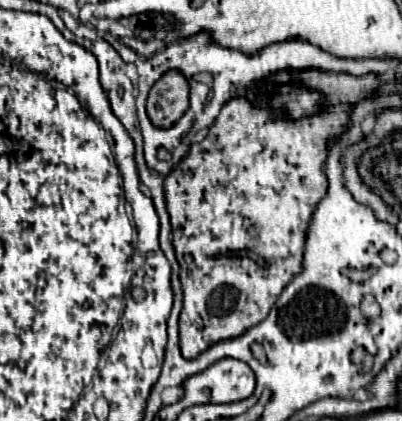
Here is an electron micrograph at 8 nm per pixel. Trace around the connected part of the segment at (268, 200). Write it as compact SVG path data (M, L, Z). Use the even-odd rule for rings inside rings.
M316 70L300 74L280 72L274 76L274 82L290 82L294 78L326 94L326 112L290 122L280 110L260 110L244 98L234 98L220 110L216 122L208 130L208 136L202 142L192 144L188 156L164 178L174 250L182 268L180 282L184 282L180 348L186 360L200 356L204 350L222 340L238 338L248 328L262 322L284 286L302 270L308 220L328 186L322 172L328 142L344 132L352 104L370 96L378 86L374 76L354 78L348 74L324 74Z

